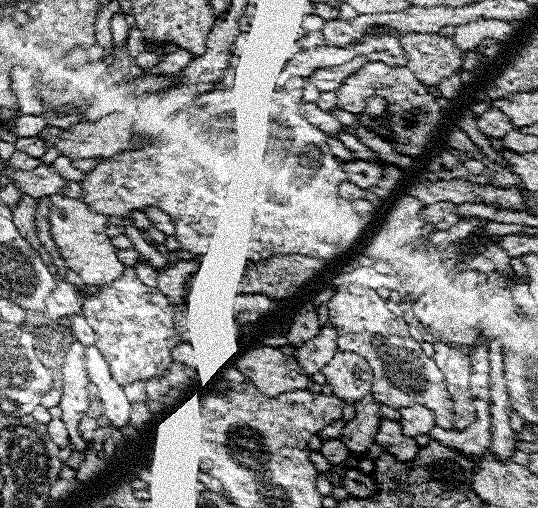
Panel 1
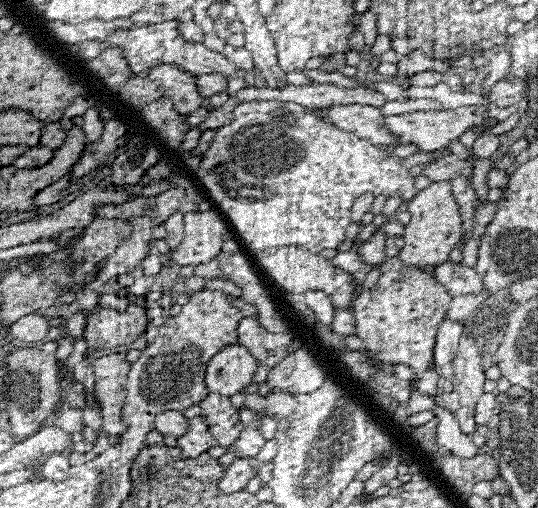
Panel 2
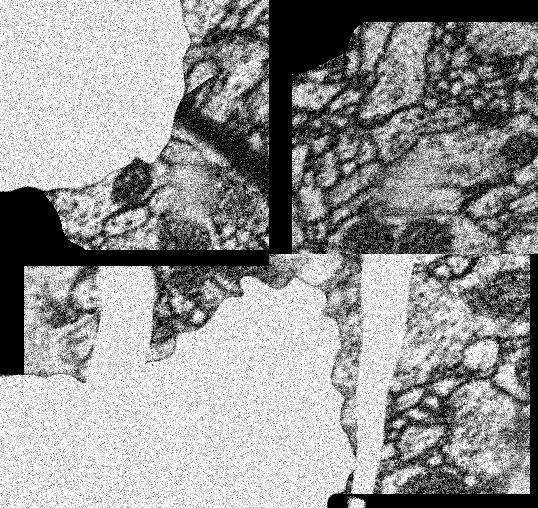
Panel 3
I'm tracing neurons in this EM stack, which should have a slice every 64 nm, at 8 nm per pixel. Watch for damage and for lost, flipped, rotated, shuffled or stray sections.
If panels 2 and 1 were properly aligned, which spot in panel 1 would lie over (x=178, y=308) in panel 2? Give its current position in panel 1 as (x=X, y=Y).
(x=385, y=299)

